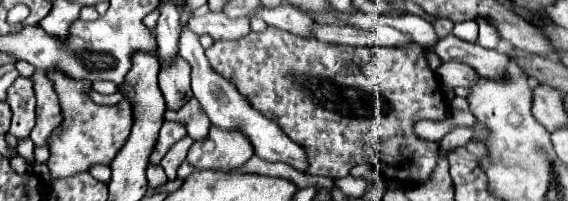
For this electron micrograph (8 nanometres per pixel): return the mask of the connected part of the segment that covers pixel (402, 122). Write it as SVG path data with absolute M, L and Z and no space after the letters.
M268 27L264 33L250 31L246 37L232 41L216 41L206 49L206 57L212 69L234 83L240 95L264 117L276 121L286 135L306 151L308 175L326 175L326 177L348 177L350 169L360 163L368 163L376 157L386 165L404 165L408 159L418 161L416 173L412 179L400 177L404 183L422 183L430 177L438 161L438 143L420 141L414 135L414 123L418 119L442 121L446 117L446 97L442 95L442 85L436 73L430 71L426 59L426 47L418 43L408 43L402 47L350 47L350 45L330 45L318 39L304 39L276 27Z

